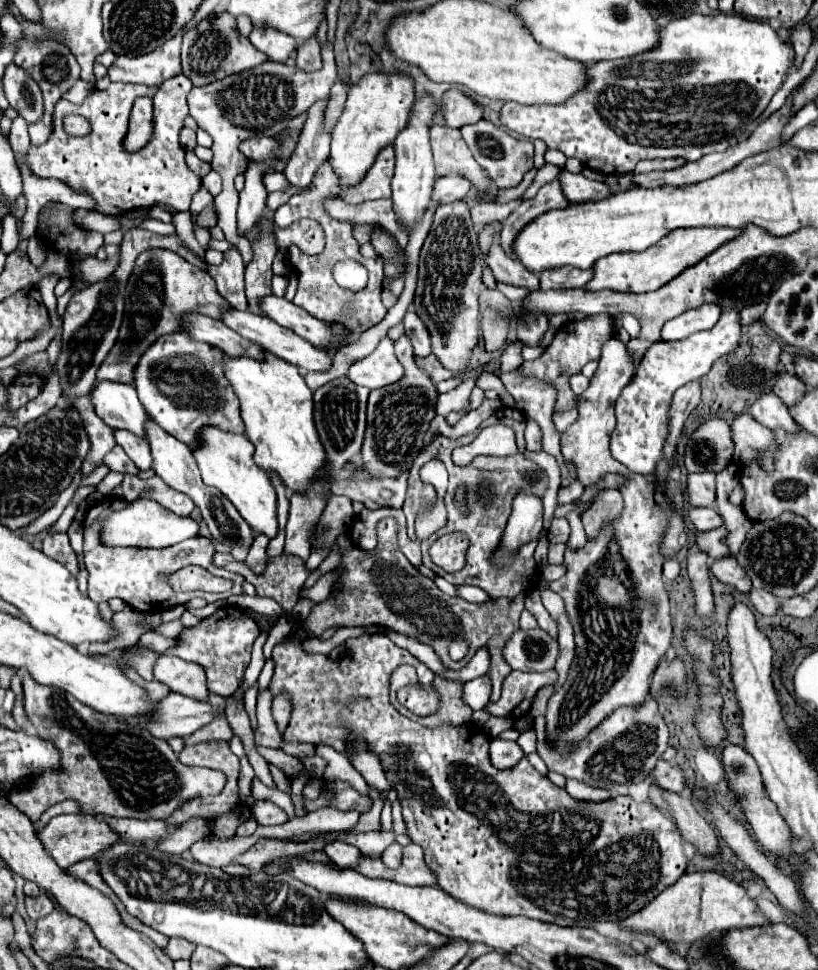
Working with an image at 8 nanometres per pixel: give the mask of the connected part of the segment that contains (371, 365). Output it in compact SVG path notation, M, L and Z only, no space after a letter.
M388 336L380 340L380 344L376 346L372 354L368 354L362 360L356 360L348 368L348 378L354 384L366 386L370 390L398 382L402 376L404 376L404 368L396 360L394 342Z

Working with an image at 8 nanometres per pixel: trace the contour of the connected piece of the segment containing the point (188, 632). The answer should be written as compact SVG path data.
M230 606L230 612L228 608L222 608L218 610L218 614L200 620L196 626L184 628L178 636L178 644L166 650L164 654L180 656L184 660L204 666L204 670L208 672L208 680L212 682L212 694L230 696L234 694L246 666L250 664L254 640L256 640L256 622L240 608Z

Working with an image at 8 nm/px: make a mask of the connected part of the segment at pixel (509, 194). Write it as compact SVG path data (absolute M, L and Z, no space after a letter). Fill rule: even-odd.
M533 167L524 175L522 182L518 186L512 188L499 189L495 203L503 204L513 199L520 198L520 196L524 194L526 189L533 182L536 173L537 173L537 169Z

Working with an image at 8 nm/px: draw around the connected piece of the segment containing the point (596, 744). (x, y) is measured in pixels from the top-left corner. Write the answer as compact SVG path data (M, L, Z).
M652 698L646 700L636 710L618 708L596 730L592 730L590 736L568 758L562 758L554 750L548 748L544 728L546 728L544 716L538 716L534 720L534 732L538 736L538 754L550 770L554 770L566 778L574 778L584 784L596 786L596 788L606 788L612 794L620 794L620 796L626 796L628 788L632 784L646 780L646 774L650 774L650 770L654 770L658 758L664 754L664 750L668 746L668 728L658 712L656 700L652 700Z

